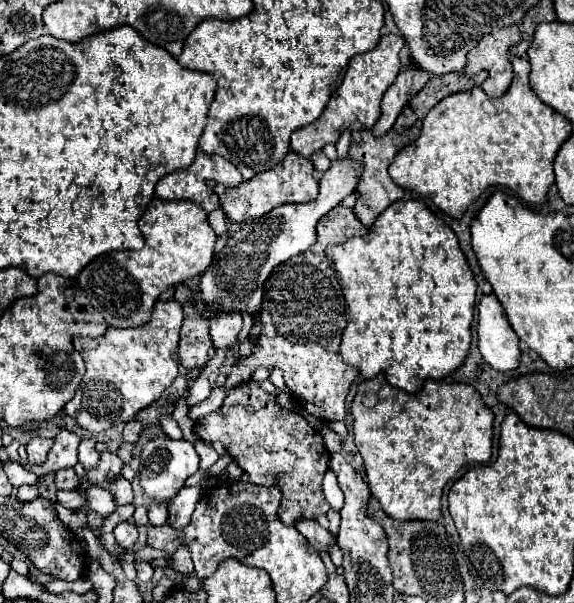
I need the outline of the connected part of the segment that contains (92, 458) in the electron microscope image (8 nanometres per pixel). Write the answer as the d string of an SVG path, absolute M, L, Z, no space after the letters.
M83 438L81 444L79 444L79 462L85 468L91 468L91 466L99 464L99 452L95 450L95 444L97 442L93 438Z

